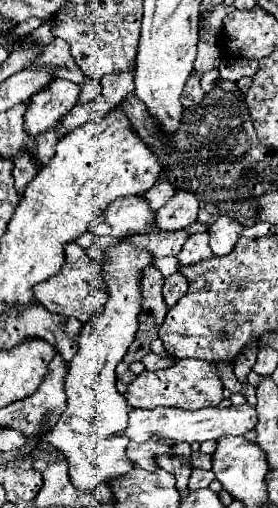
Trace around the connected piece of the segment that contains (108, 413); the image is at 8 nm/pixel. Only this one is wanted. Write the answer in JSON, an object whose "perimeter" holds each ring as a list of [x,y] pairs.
{"perimeter":[[[126,237],[104,253],[102,269],[106,271],[110,299],[104,307],[104,313],[94,315],[82,327],[78,353],[68,363],[64,387],[68,395],[68,407],[60,415],[54,429],[44,433],[44,441],[48,441],[58,451],[64,451],[72,485],[80,491],[92,491],[98,483],[110,483],[134,467],[126,457],[128,439],[122,435],[112,435],[112,430],[124,430],[128,426],[128,403],[116,389],[114,369],[126,355],[128,345],[134,341],[140,313],[140,271],[150,263],[150,255],[144,249],[132,247]]]}

